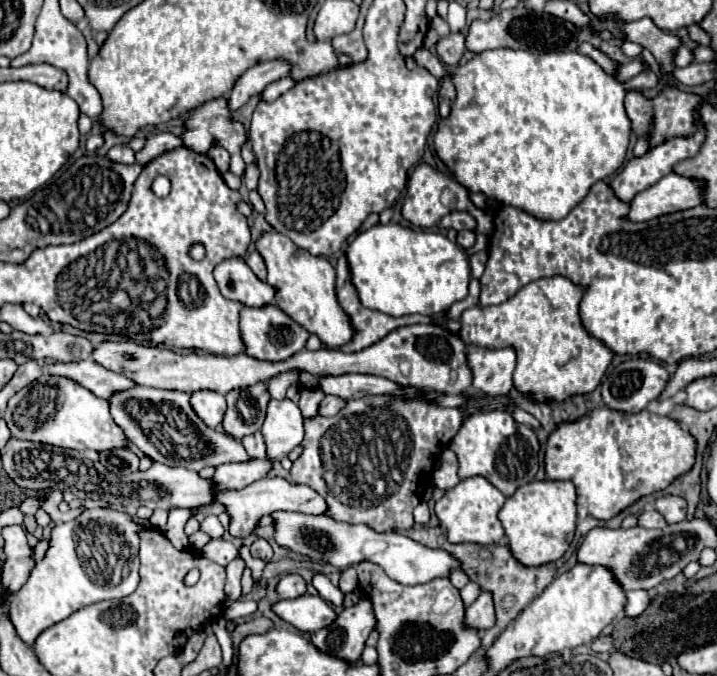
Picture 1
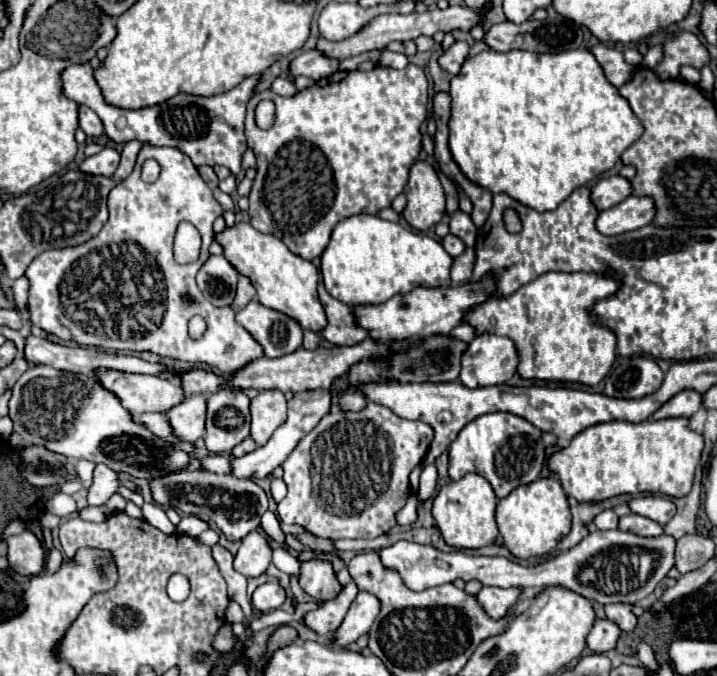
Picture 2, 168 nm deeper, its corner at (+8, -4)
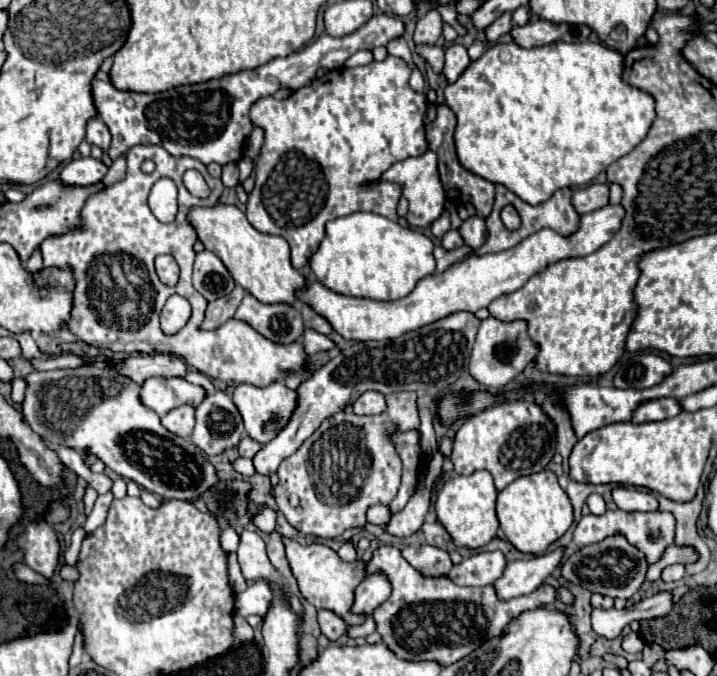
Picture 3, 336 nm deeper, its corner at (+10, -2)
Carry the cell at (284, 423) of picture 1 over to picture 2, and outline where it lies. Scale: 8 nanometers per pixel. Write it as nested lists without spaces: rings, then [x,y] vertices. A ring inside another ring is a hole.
[[[263,390],[251,400],[251,438],[263,446],[287,420],[287,400],[281,390]]]

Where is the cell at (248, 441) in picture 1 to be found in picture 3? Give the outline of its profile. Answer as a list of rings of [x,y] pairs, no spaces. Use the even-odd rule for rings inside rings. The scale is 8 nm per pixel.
[[[243,436],[241,442],[239,442],[239,456],[243,456],[243,458],[253,458],[253,456],[261,450],[261,446],[263,446],[263,444],[251,440],[249,436]]]

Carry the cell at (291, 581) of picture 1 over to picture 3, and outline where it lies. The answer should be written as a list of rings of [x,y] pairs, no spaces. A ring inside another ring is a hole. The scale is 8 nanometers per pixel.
[[[257,580],[257,582],[249,584],[245,592],[237,594],[237,602],[235,602],[237,606],[235,608],[241,616],[249,616],[249,614],[265,616],[271,598],[273,598],[273,590],[271,590],[269,582]]]

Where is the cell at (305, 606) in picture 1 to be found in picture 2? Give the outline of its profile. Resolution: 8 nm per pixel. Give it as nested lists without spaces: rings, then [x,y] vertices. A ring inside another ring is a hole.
[[[349,582],[347,586],[343,586],[343,590],[329,602],[325,602],[319,610],[313,610],[313,612],[307,612],[303,622],[309,630],[321,634],[321,636],[331,636],[339,624],[343,622],[345,614],[347,614],[347,608],[351,606],[351,602],[355,600],[357,596],[357,586],[353,582]]]

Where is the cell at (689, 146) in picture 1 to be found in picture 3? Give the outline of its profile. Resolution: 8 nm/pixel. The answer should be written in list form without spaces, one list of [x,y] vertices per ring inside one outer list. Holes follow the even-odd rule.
[[[591,184],[587,188],[577,188],[571,196],[571,204],[577,214],[589,214],[609,204],[609,186],[607,184]]]

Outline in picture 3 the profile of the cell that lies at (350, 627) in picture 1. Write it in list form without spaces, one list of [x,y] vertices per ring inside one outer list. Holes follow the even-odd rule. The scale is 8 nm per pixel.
[[[383,572],[367,576],[355,590],[355,604],[353,612],[357,614],[371,614],[379,604],[383,604],[391,594],[389,578]]]

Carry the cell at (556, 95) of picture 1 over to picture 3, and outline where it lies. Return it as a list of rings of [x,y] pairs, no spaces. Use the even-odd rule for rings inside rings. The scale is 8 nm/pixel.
[[[515,42],[511,44],[493,44],[489,46],[483,56],[459,76],[457,82],[449,84],[445,88],[445,106],[449,106],[455,116],[457,116],[457,130],[455,130],[455,146],[457,146],[457,156],[459,162],[473,174],[493,182],[493,184],[503,184],[511,192],[515,192],[521,200],[527,204],[541,204],[553,196],[555,190],[559,188],[575,188],[591,182],[597,174],[601,174],[609,164],[619,160],[621,156],[629,154],[649,132],[653,120],[655,120],[655,100],[649,96],[649,92],[641,92],[639,88],[633,88],[623,80],[623,56],[603,44],[597,42],[553,42],[547,46],[539,48],[521,48]]]

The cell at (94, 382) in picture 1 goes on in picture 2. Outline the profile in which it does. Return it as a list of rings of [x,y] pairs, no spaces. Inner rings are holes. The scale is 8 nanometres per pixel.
[[[93,370],[99,384],[111,390],[129,412],[167,412],[183,400],[181,384],[147,374],[127,374],[119,370]]]

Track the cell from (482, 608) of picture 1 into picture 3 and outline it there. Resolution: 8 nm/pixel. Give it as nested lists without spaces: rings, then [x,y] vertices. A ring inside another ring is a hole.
[[[557,548],[553,552],[529,558],[529,560],[515,560],[509,562],[503,576],[495,580],[495,590],[501,600],[509,600],[515,596],[531,594],[539,588],[545,578],[561,564],[565,548]]]

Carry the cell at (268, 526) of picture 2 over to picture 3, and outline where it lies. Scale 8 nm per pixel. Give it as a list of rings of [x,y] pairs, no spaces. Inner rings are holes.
[[[283,538],[285,542],[285,550],[287,550],[287,558],[291,564],[291,570],[299,582],[301,594],[305,596],[307,602],[311,602],[317,610],[331,610],[337,616],[341,616],[349,626],[353,624],[361,624],[365,620],[365,616],[355,614],[351,610],[353,606],[353,594],[355,588],[359,586],[359,582],[367,576],[365,574],[365,562],[355,560],[355,562],[343,562],[339,558],[339,554],[335,550],[331,550],[325,544],[309,544],[309,546],[301,546],[297,542],[293,542],[291,538]]]

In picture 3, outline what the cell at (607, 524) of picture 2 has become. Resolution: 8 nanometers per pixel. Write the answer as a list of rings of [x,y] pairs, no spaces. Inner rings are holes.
[[[589,494],[587,498],[587,506],[593,514],[603,514],[607,508],[605,508],[605,500],[601,498],[601,494]]]

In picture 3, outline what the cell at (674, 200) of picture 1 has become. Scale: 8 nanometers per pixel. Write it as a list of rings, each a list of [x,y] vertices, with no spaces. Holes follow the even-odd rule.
[[[607,204],[601,210],[581,216],[577,232],[569,236],[561,236],[553,232],[551,228],[543,228],[509,250],[495,252],[495,254],[483,254],[483,256],[473,252],[467,256],[467,260],[455,262],[445,272],[441,274],[435,272],[435,274],[425,276],[423,280],[417,282],[411,294],[395,302],[377,302],[377,300],[367,300],[367,298],[343,296],[343,294],[337,294],[325,288],[321,282],[309,282],[303,290],[297,290],[295,296],[297,300],[309,304],[317,314],[321,314],[333,326],[333,330],[347,340],[359,340],[359,342],[393,340],[393,338],[403,336],[405,332],[437,322],[453,312],[459,312],[459,310],[477,312],[479,308],[489,306],[495,298],[519,290],[531,276],[545,270],[549,264],[555,264],[563,258],[577,258],[577,256],[587,256],[595,252],[597,248],[607,244],[613,238],[613,234],[619,230],[623,214],[625,210],[621,204],[619,206]]]

